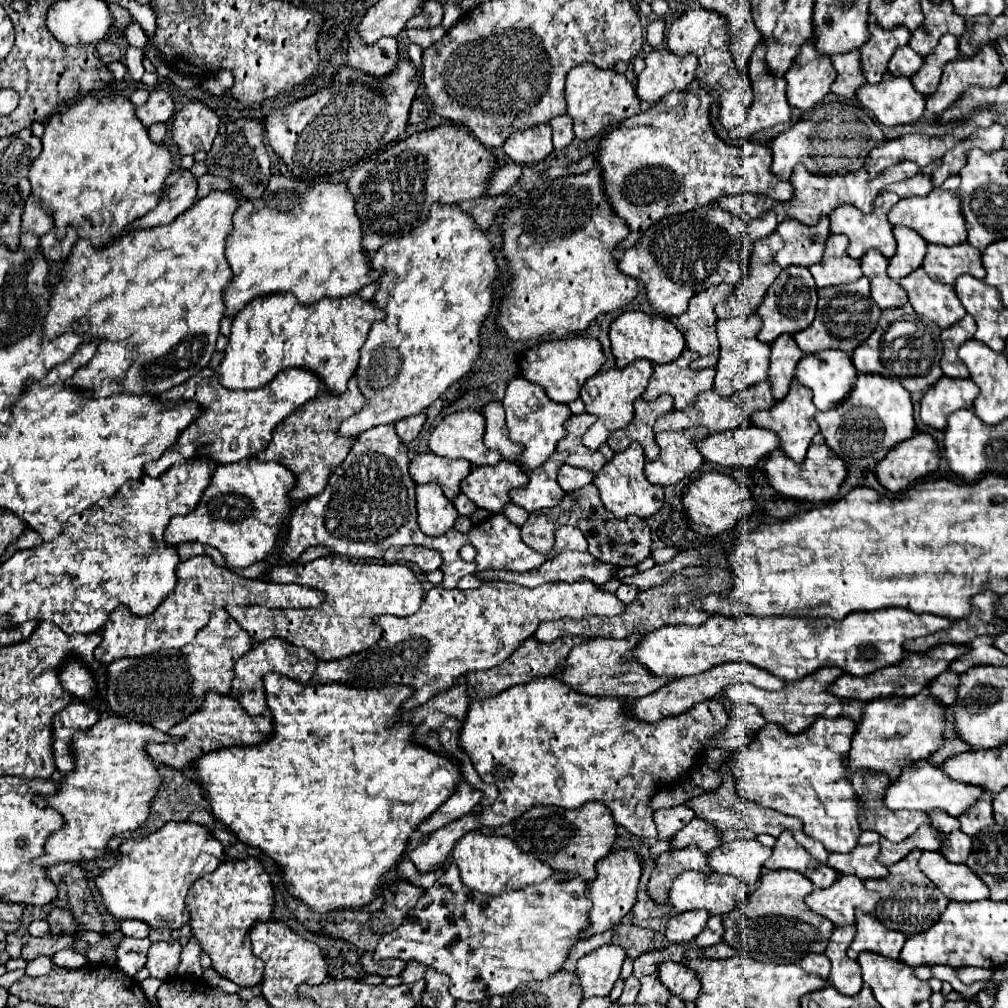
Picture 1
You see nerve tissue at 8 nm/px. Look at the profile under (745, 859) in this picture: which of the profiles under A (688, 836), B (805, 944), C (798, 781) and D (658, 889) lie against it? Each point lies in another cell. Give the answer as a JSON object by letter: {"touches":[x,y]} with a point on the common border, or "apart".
{"A":{"touches":[716,848]},"B":{"touches":[758,881]},"C":"apart","D":{"touches":[709,863]}}

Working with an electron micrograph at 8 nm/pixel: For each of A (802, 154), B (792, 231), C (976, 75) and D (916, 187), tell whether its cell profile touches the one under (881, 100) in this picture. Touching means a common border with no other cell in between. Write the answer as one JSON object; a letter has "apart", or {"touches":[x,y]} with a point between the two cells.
{"A":{"touches":[868,111]},"B":"apart","C":{"touches":[925,104]},"D":"apart"}

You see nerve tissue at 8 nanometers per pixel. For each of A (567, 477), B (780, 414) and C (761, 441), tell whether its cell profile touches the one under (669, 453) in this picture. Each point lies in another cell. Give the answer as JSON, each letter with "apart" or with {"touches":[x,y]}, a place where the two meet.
{"A":"apart","B":"apart","C":{"touches":[700,452]}}

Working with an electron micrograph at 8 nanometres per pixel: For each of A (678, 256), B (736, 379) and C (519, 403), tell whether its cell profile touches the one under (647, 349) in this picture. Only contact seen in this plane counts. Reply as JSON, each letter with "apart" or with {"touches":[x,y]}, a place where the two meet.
{"A":{"touches":[667,316]},"B":"apart","C":"apart"}

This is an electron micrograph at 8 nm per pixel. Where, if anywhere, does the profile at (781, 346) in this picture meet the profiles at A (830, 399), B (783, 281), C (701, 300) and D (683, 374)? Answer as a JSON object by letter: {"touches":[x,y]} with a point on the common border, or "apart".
{"A":{"touches":[796,366]},"B":{"touches":[782,335]},"C":"apart","D":"apart"}

